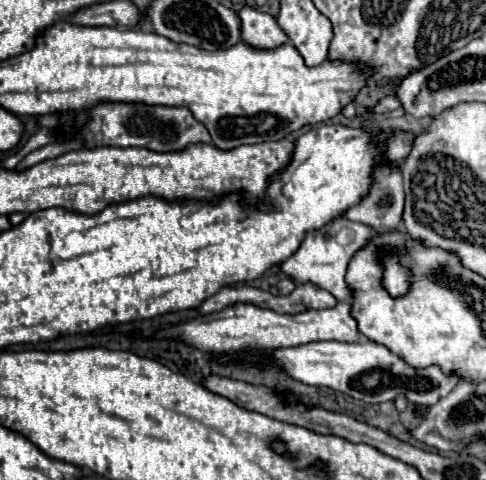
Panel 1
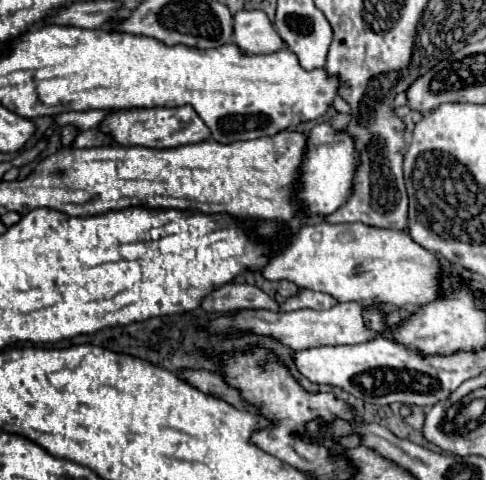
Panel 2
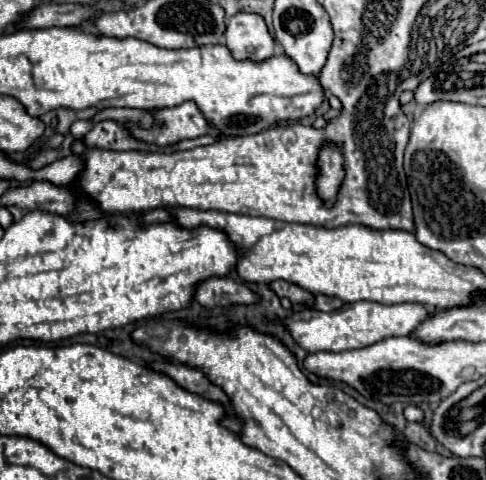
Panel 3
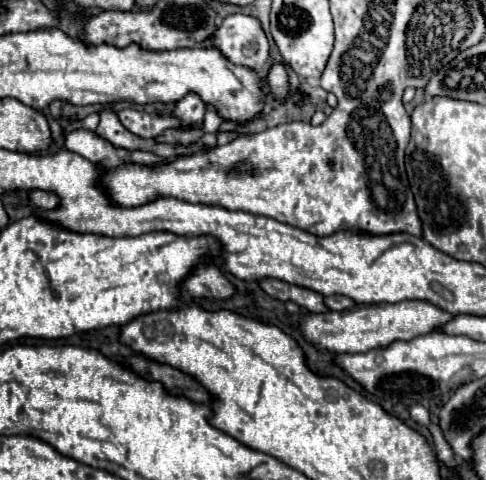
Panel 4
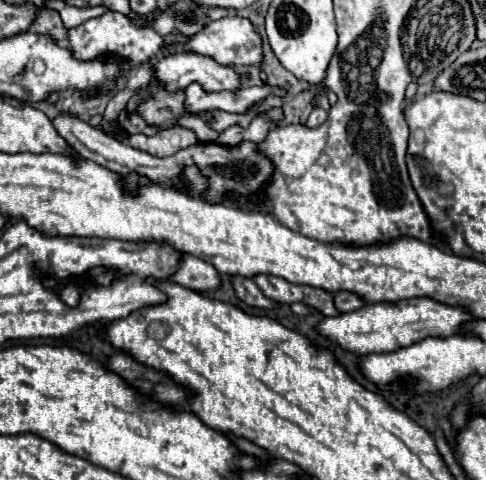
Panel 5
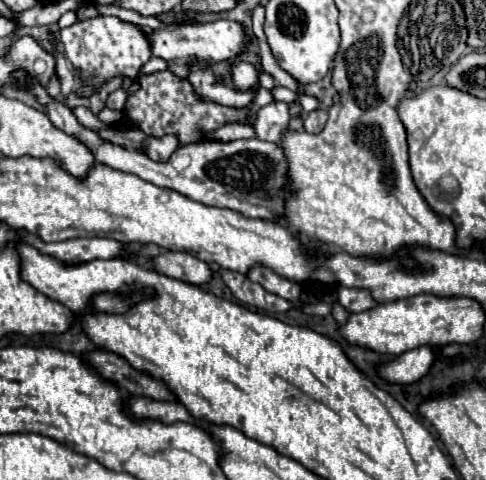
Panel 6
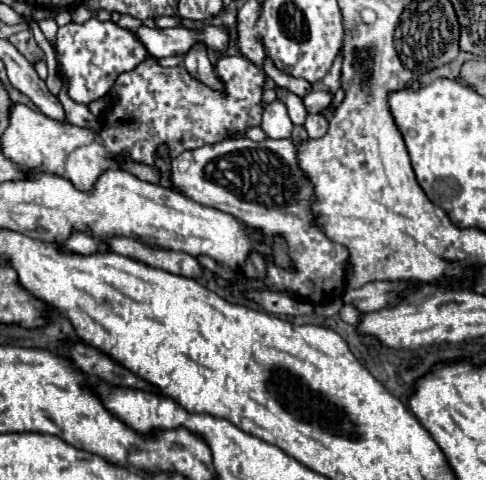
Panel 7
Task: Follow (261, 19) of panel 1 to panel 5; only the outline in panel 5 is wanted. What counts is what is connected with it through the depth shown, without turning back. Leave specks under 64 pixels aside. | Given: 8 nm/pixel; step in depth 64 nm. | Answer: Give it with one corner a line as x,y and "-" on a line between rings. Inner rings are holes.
228,16
216,22
210,22
200,36
192,36
186,44
188,50
200,52
206,56
212,56
214,60
220,60
220,64
230,64
230,66
260,66
262,64
262,36
256,32
254,24
248,18
240,16

